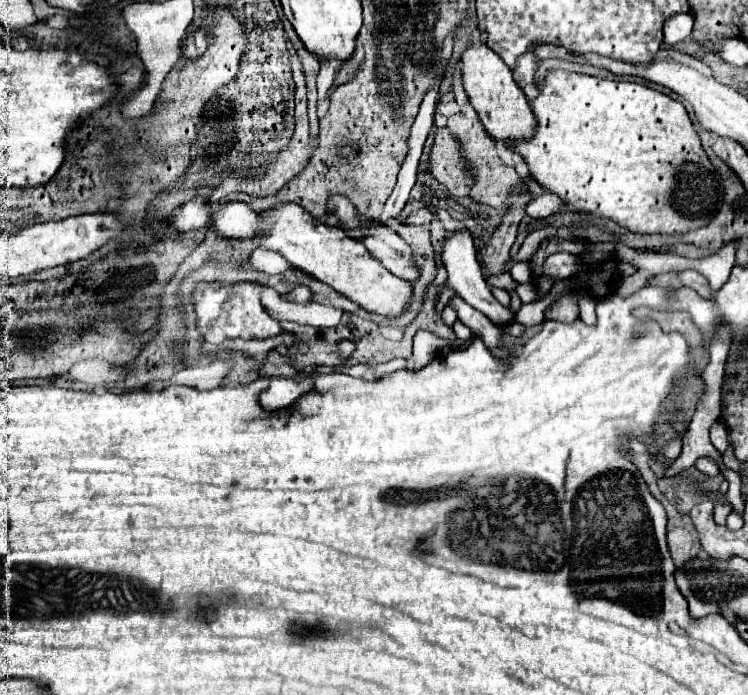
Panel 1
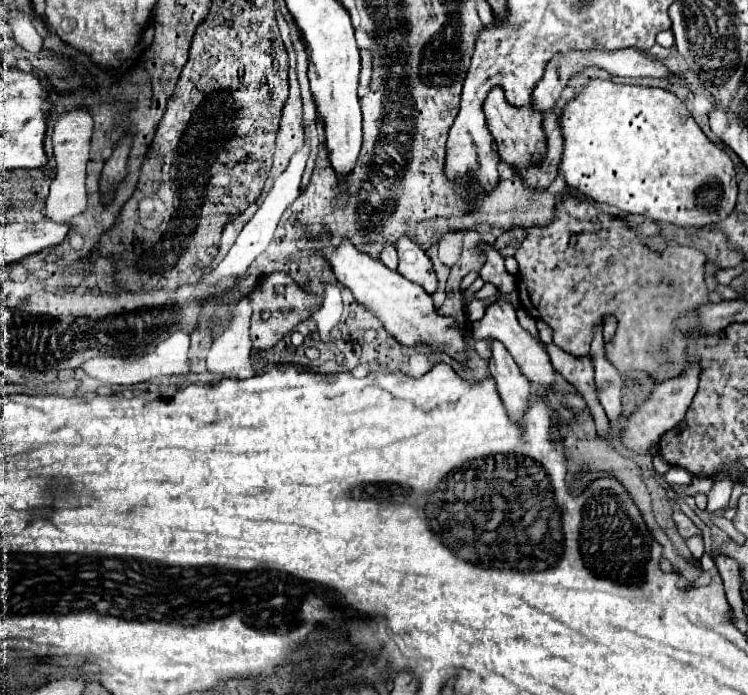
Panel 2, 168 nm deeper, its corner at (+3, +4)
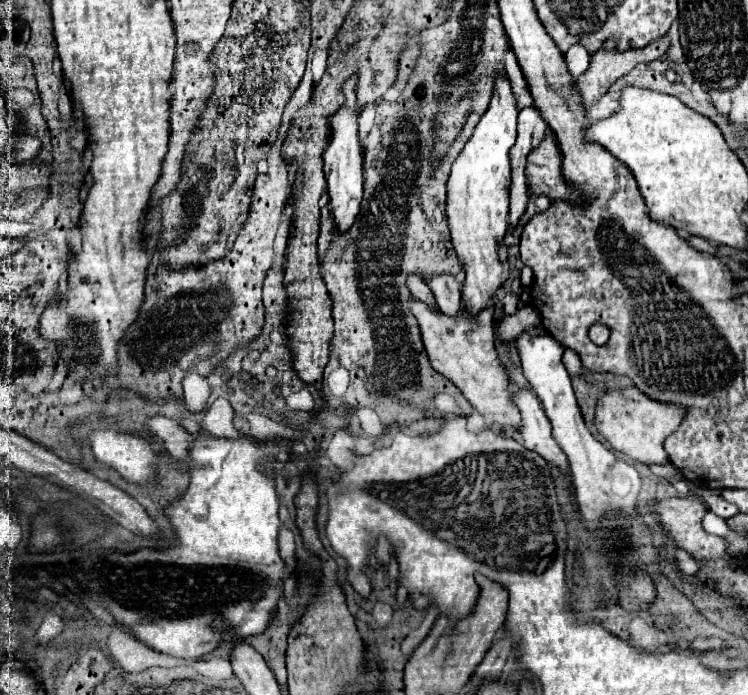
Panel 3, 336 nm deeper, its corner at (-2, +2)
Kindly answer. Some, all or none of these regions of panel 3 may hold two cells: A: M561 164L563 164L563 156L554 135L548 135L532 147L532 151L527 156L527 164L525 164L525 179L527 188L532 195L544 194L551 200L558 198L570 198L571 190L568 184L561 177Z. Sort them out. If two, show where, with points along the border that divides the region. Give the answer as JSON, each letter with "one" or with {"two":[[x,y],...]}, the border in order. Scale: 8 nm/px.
{"A":"one"}

